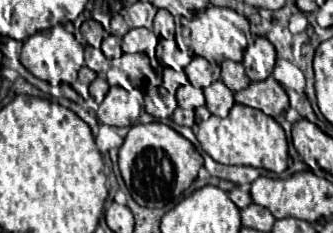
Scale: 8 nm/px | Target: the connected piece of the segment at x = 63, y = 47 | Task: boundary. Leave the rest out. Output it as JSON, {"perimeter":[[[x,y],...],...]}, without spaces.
{"perimeter":[[[56,25],[48,31],[38,31],[36,35],[28,37],[24,41],[24,47],[22,47],[22,53],[20,53],[20,63],[34,77],[48,81],[52,87],[60,87],[60,85],[66,85],[66,83],[72,85],[78,77],[80,67],[84,65],[84,49],[70,31],[66,31],[62,25]]]}

